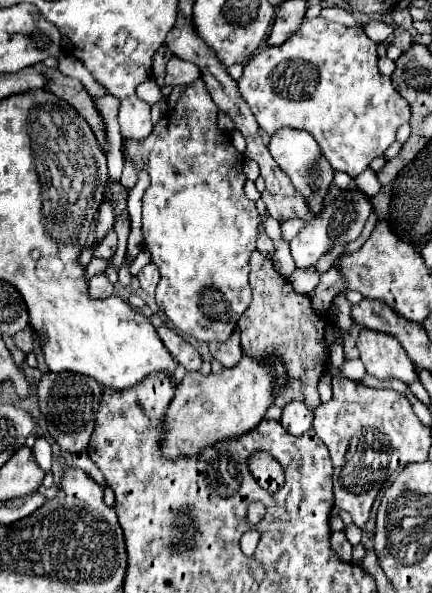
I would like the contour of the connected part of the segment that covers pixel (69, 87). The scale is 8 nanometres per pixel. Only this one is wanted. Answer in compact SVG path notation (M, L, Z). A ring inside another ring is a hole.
M44 69L44 75L50 79L48 89L58 95L60 99L64 99L66 103L70 103L92 127L98 145L102 151L106 151L106 125L104 119L100 115L100 111L94 105L94 99L88 95L88 91L84 89L84 85L76 79L70 79L66 75L62 75L58 69Z

